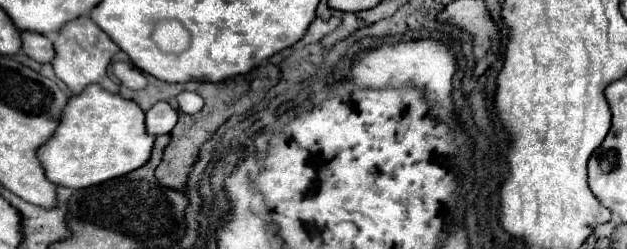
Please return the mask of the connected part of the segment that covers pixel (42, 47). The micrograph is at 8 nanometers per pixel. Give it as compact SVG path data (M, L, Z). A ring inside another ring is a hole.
M21 32L21 38L23 38L23 52L41 62L41 64L47 64L55 58L55 48L53 48L53 42L43 36L43 34L35 34L35 32Z

